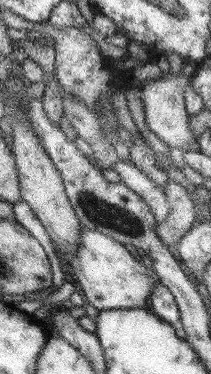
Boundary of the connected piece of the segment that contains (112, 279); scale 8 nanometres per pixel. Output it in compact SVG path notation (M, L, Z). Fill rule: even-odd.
M81 227L79 250L70 257L70 265L74 271L77 288L85 299L100 311L108 309L131 309L147 307L147 299L155 284L161 285L161 280L153 270L147 269L139 254L129 252L129 249L117 244L97 231Z

